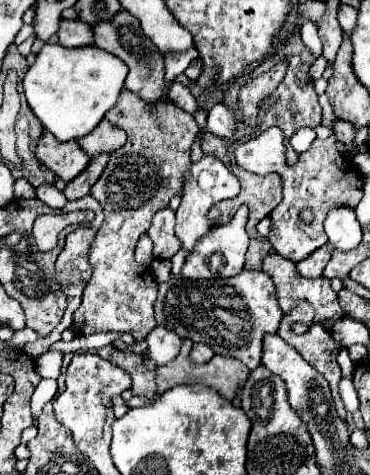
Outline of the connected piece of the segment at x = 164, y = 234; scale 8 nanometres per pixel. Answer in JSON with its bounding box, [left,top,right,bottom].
[147,208,181,260]

